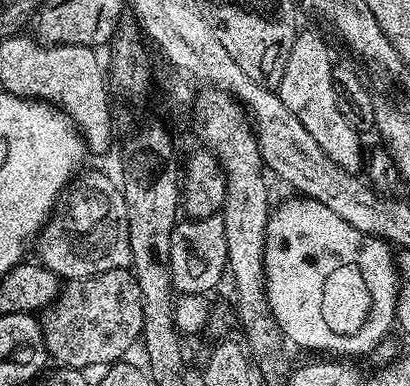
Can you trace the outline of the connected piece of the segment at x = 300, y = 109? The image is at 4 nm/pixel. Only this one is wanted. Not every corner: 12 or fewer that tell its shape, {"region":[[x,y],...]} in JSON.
{"region":[[302,30],[277,96],[344,171],[362,136],[335,101],[335,60]]}

